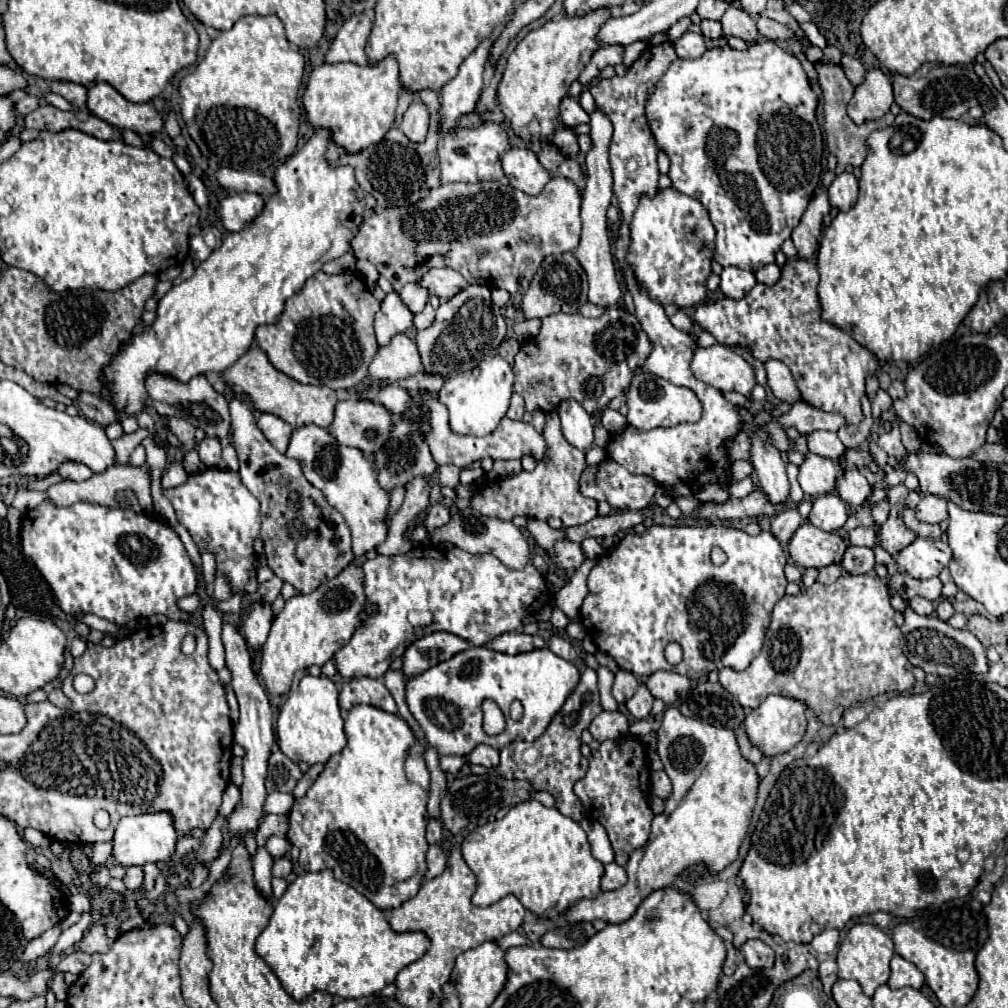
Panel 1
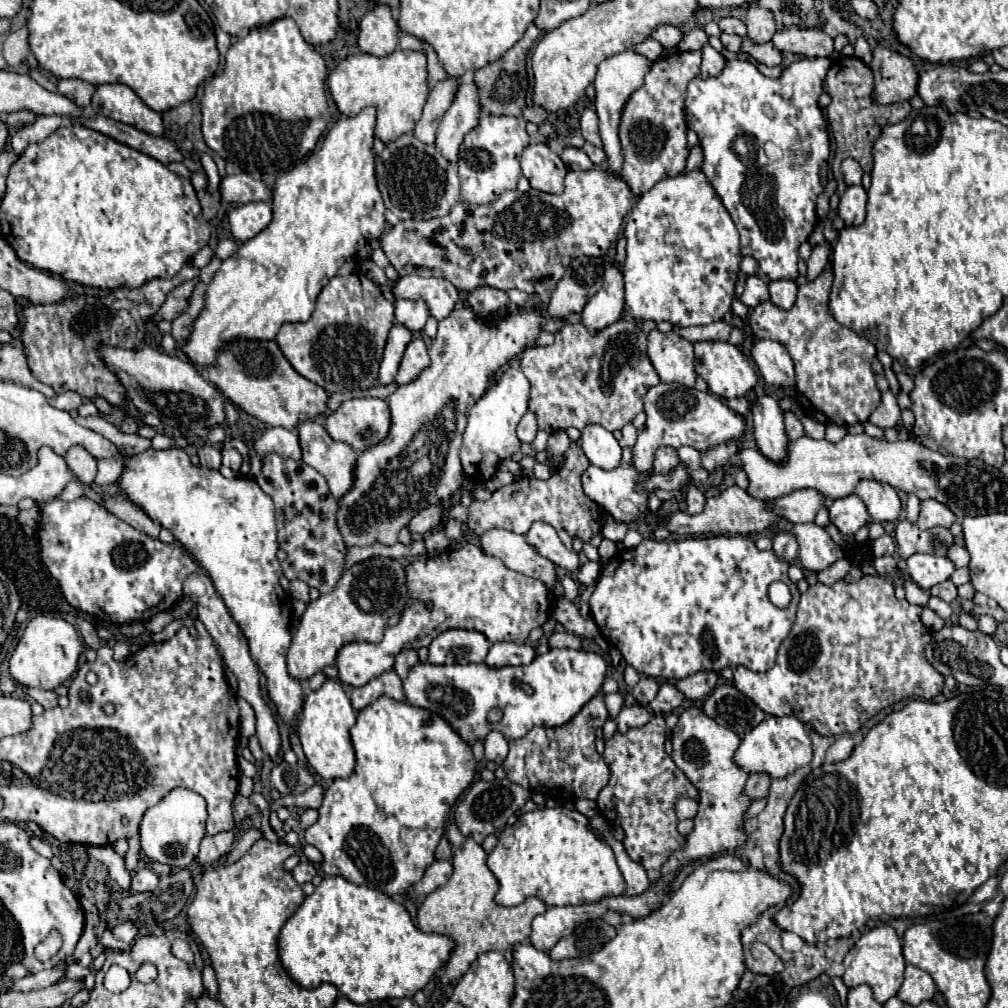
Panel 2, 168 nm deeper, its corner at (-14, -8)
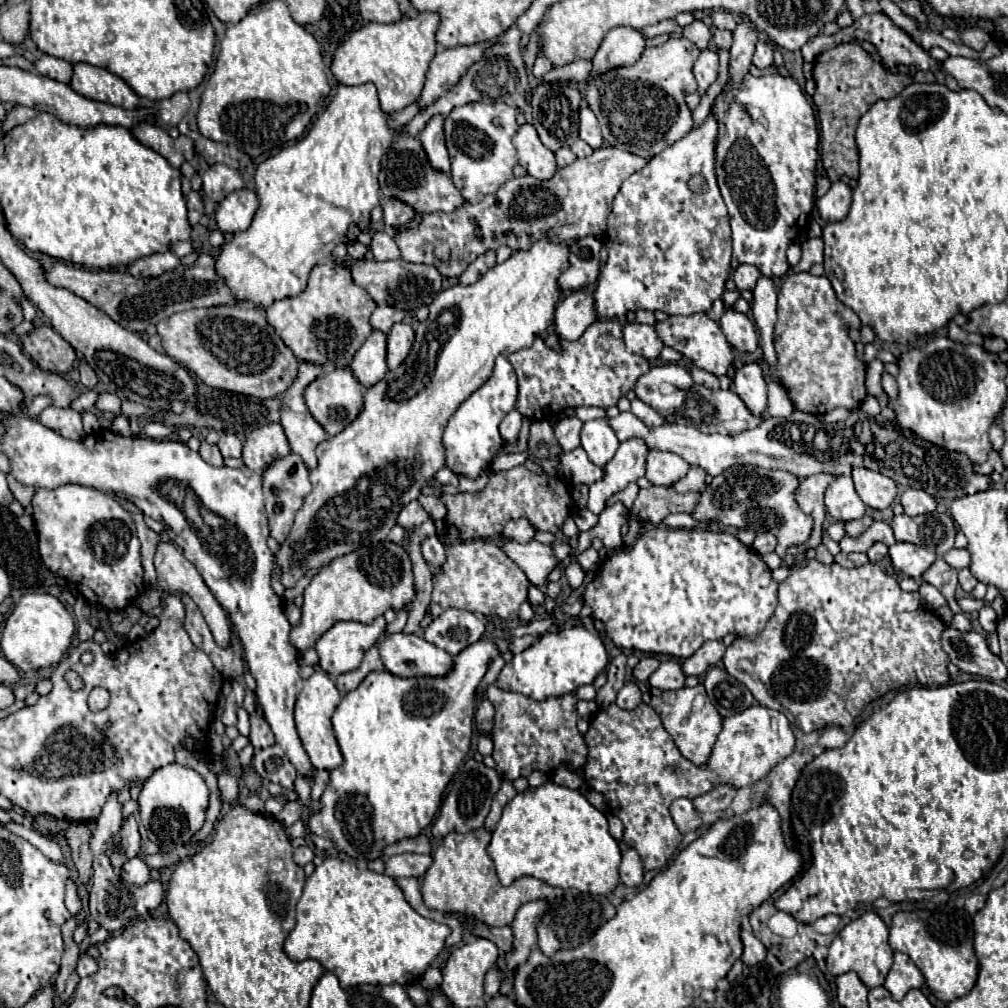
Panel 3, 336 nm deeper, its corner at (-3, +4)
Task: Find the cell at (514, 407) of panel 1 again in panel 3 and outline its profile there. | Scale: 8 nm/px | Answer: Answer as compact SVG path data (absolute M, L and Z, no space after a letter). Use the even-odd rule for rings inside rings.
M511 410L505 420L499 424L499 432L501 432L501 438L503 438L503 444L517 444L517 436L519 436L519 430L521 430L521 412L519 410Z

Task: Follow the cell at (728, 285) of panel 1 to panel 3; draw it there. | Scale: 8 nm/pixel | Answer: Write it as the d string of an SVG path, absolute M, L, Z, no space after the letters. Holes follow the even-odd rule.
M741 264L741 266L735 270L735 274L733 274L733 282L735 282L737 290L741 290L741 292L743 292L743 290L753 290L759 278L761 278L759 268L755 268L755 266L751 266L751 264Z

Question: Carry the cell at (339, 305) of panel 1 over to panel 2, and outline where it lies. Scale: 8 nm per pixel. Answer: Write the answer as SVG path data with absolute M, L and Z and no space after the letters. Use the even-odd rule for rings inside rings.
M358 274L334 276L322 288L310 320L284 324L276 334L276 342L298 374L322 386L328 394L368 390L378 382L382 348L392 324L394 304L384 298L370 278L364 276L362 290Z

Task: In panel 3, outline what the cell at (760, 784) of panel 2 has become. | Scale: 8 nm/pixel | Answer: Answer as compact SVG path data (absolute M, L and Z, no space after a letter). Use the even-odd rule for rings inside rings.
M727 784L715 786L711 792L701 794L693 800L693 806L697 808L703 824L709 826L713 824L720 815L731 806L731 800L735 798L737 790Z

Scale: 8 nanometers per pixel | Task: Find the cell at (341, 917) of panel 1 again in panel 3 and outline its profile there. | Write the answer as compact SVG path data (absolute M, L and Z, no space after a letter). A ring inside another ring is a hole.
M325 858L323 864L317 866L305 882L303 894L297 902L297 924L285 940L285 952L291 960L319 960L325 970L339 978L343 988L357 984L407 986L425 974L429 964L445 948L445 938L449 934L451 928L447 924L427 920L415 912L393 878L367 868L359 868L353 860Z

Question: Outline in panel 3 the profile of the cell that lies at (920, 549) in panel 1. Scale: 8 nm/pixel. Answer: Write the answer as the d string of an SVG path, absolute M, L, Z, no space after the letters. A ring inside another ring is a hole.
M897 542L897 544L889 546L889 556L897 570L901 570L905 576L911 576L915 580L919 580L923 576L923 572L937 558L927 548L921 548L921 546L909 544L909 542Z

